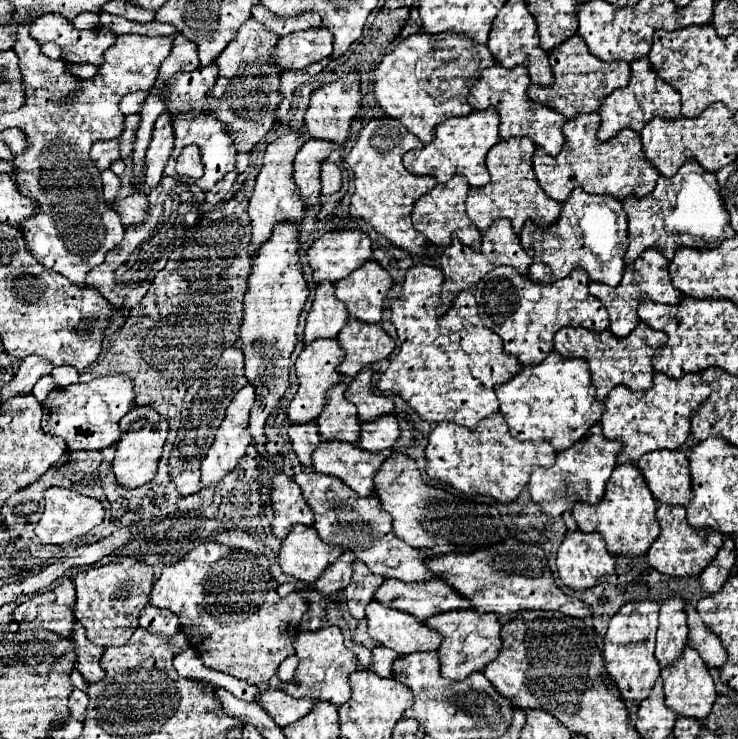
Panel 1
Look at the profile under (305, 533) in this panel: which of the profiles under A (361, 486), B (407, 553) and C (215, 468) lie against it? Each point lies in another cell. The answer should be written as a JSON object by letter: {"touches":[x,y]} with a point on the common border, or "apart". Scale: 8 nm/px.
{"A":"apart","B":{"touches":[324,541]},"C":"apart"}

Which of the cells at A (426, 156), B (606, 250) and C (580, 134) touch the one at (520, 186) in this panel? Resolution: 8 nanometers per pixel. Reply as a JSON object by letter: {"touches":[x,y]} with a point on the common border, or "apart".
{"A":{"touches":[486,168]},"B":{"touches":[539,226]},"C":{"touches":[538,181]}}

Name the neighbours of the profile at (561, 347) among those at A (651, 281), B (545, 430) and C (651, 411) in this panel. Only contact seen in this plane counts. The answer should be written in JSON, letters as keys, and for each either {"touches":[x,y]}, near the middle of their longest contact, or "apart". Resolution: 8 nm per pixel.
{"A":{"touches":[625,336]},"B":{"touches":[588,370]},"C":{"touches":[631,388]}}

